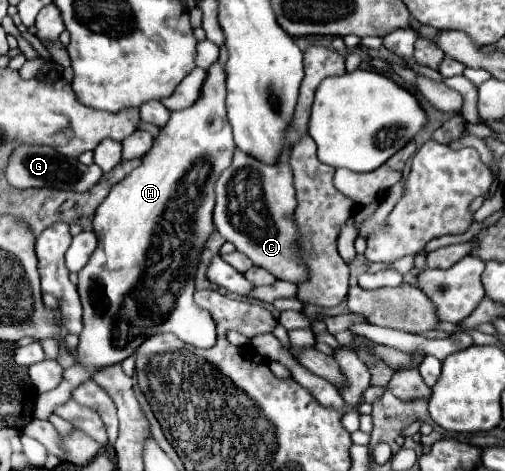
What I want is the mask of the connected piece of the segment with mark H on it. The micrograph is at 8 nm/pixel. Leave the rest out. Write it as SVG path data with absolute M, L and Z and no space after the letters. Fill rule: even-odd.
M220 64L210 66L202 98L186 108L170 114L168 124L154 138L152 150L142 158L142 166L128 174L122 182L112 186L106 202L102 202L94 216L94 232L98 236L98 248L90 256L90 262L78 272L78 294L84 308L84 330L77 346L76 363L64 372L62 384L38 398L34 416L48 420L54 406L66 402L74 389L92 377L94 370L110 364L118 364L132 356L138 346L158 334L172 332L186 344L198 348L210 348L216 342L216 326L206 310L194 304L194 272L198 254L214 232L212 208L214 208L214 184L224 168L232 162L234 140L232 128L226 118L226 74Z

